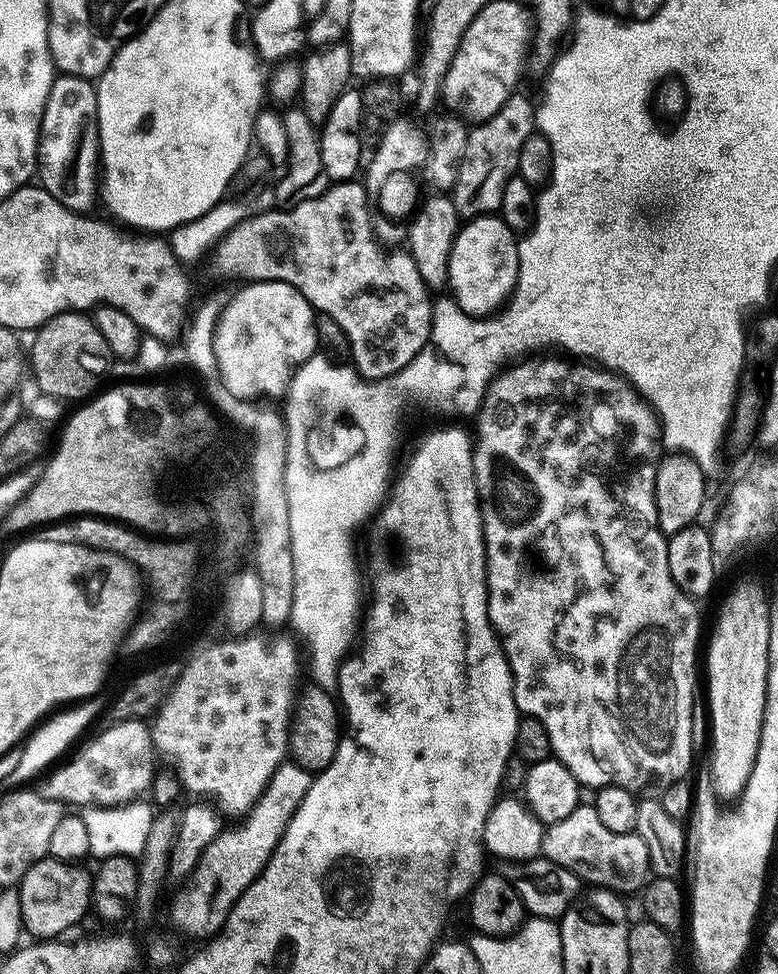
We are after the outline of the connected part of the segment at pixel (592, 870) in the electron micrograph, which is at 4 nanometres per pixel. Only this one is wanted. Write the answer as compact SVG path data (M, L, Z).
M587 802L577 804L566 818L545 827L542 856L573 872L585 885L617 894L639 893L650 879L650 854L646 854L646 842L642 842L635 832L614 834L614 830L606 830L595 807Z

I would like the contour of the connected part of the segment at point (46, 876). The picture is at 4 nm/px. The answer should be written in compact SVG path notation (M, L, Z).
M45 858L30 866L20 879L20 901L25 933L32 938L60 938L67 928L72 928L93 903L92 876L76 862Z

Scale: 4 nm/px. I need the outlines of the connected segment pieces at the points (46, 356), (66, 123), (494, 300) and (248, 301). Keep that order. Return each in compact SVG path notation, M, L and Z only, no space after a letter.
M80 310L59 312L54 318L50 318L35 329L34 336L36 336L36 341L32 344L32 368L30 364L30 372L31 375L32 372L36 375L36 384L40 387L39 391L43 395L56 396L65 402L71 402L71 400L80 402L91 397L101 387L101 385L99 386L100 379L108 372L110 353L106 338L99 332L96 321L91 315Z
M57 75L47 95L37 148L39 185L72 212L86 214L100 198L100 128L95 85L87 78Z
M499 215L473 216L461 227L450 250L448 288L451 299L467 316L493 315L511 297L520 269L518 236Z
M258 280L243 285L228 305L219 309L216 332L212 335L212 349L216 359L215 371L226 390L239 400L256 402L259 396L280 396L287 393L296 369L310 357L317 355L316 317L310 301L294 286L281 280Z

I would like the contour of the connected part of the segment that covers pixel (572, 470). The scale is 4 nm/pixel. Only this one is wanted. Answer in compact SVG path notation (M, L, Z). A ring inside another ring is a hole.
M528 360L525 364L518 364L522 362L513 363L516 364L513 368L505 367L488 385L488 393L484 395L480 410L474 416L476 436L474 432L472 466L473 476L476 479L476 497L480 500L480 522L484 528L484 564L488 567L488 617L512 671L512 689L516 699L516 711L526 716L538 718L538 722L542 722L542 726L546 726L546 734L550 738L550 746L552 747L552 756L568 767L570 774L574 774L574 778L581 786L588 787L589 784L589 789L605 788L607 784L613 784L614 786L622 786L622 790L630 790L637 794L656 794L666 786L685 779L689 775L687 772L692 768L692 711L696 708L696 647L700 644L700 612L696 609L697 601L683 592L670 576L667 557L669 537L660 528L658 510L654 502L656 465L662 459L662 429L656 413L652 411L652 405L628 383L625 377L603 366L568 360Z

